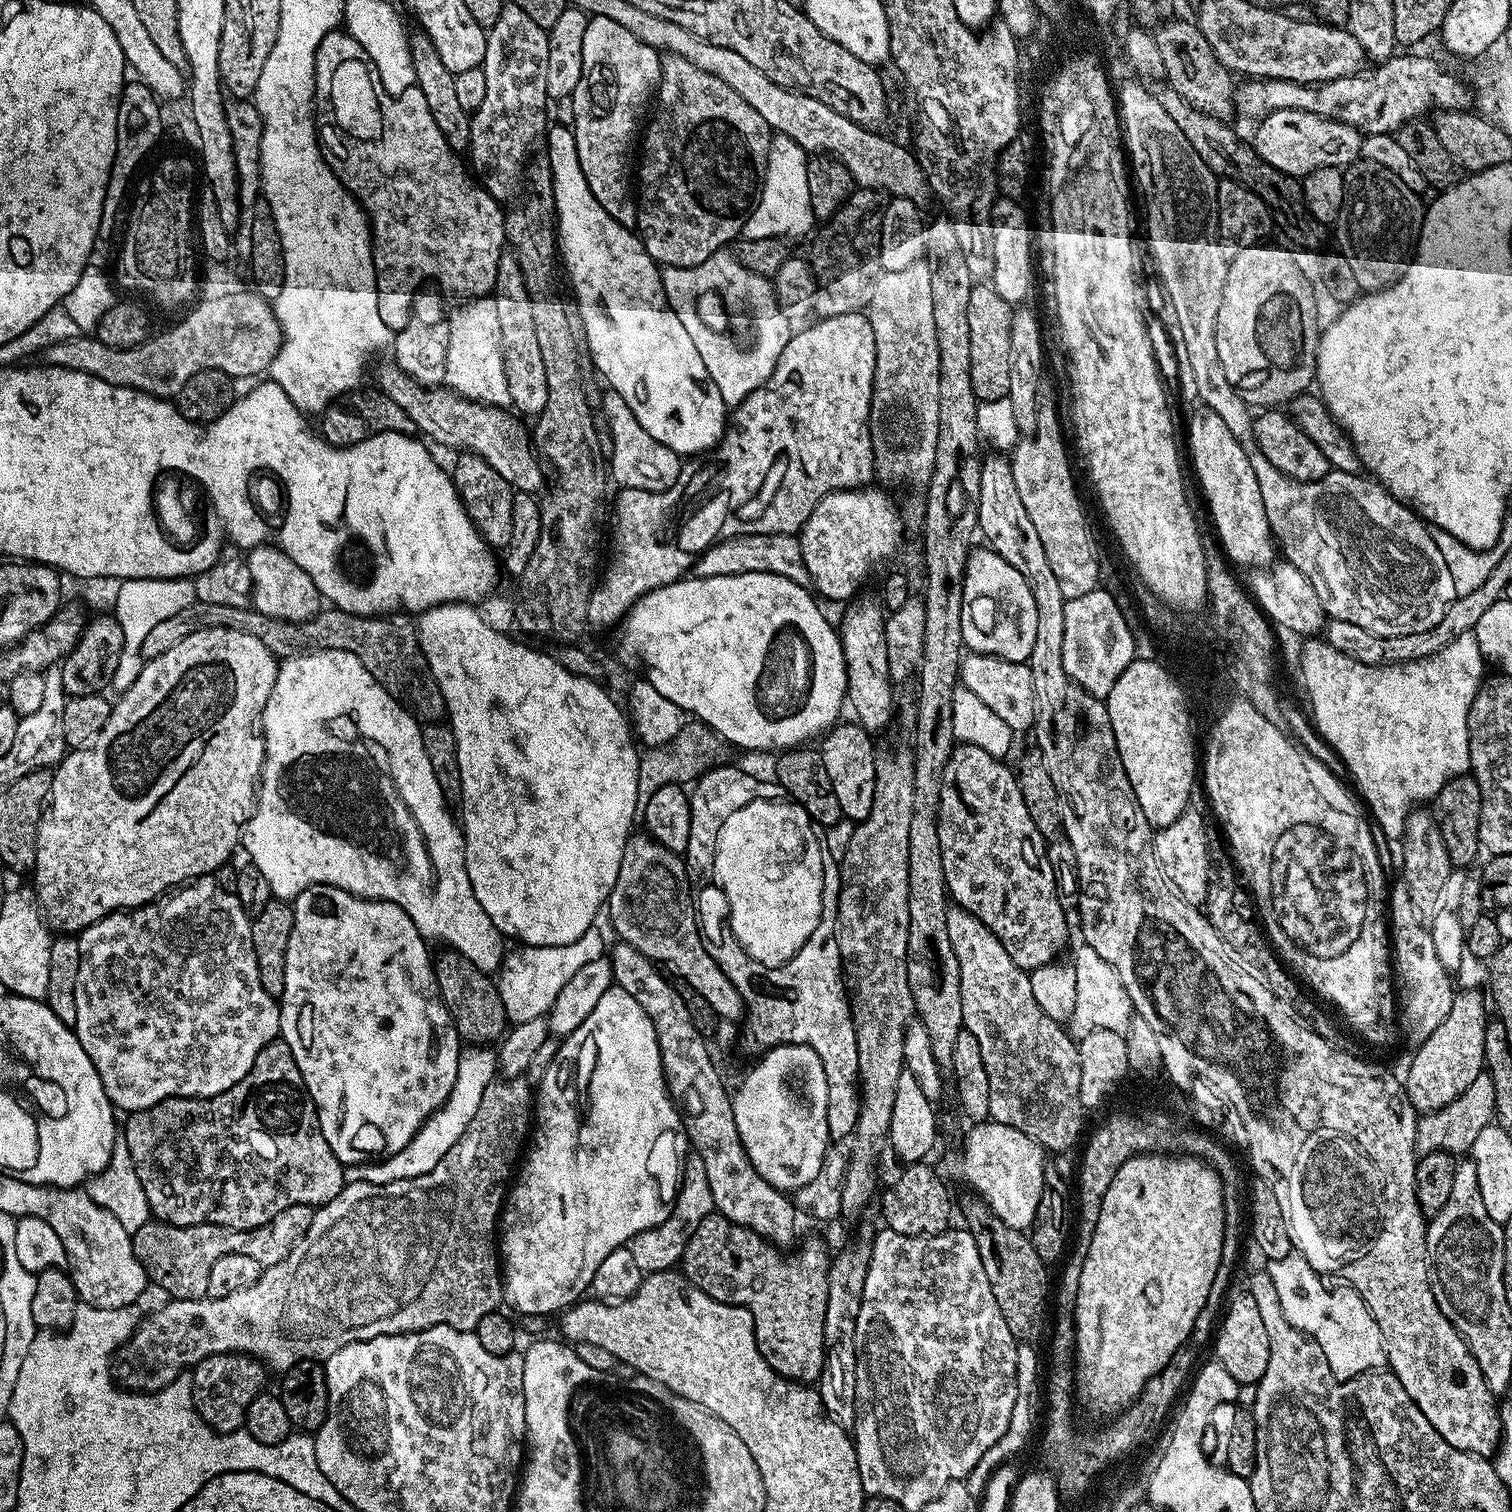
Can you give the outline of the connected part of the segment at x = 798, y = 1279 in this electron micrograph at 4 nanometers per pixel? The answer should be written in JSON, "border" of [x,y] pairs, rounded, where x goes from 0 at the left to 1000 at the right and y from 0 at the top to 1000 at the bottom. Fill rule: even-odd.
{"border":[[[468,804],[454,821],[451,843],[459,851],[464,853],[470,858],[478,862],[488,862],[495,865],[500,878],[500,887],[503,895],[509,903],[521,913],[536,916],[542,913],[545,906],[545,878],[548,860],[548,837],[549,827],[542,820],[534,820],[524,831],[518,831],[517,826],[505,820],[499,813],[488,811],[479,804]]]}

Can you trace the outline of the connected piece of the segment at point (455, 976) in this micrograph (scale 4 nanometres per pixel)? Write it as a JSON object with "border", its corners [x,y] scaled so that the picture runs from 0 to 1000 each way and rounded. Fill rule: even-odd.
{"border":[[[297,627],[292,628],[291,630],[286,636],[288,648],[305,688],[312,692],[327,690],[336,679],[334,665],[327,649],[322,644],[316,642],[307,632]]]}

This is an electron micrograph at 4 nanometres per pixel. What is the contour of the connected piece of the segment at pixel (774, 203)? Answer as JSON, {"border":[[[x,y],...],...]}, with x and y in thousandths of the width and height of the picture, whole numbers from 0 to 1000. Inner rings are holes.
{"border":[[[511,89],[511,96],[508,100],[508,112],[505,116],[505,123],[502,132],[500,134],[504,142],[501,144],[503,157],[515,156],[524,157],[534,153],[538,149],[538,144],[536,139],[536,123],[533,123],[533,110],[534,103],[531,98],[525,95],[521,90]]]}

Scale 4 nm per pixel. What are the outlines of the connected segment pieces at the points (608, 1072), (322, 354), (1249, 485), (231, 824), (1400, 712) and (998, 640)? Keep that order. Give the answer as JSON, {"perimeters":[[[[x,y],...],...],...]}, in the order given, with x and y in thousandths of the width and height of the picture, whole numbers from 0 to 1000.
{"perimeters":[[[[405,652],[401,655],[401,657],[398,658],[387,675],[372,686],[367,700],[354,720],[353,745],[351,749],[351,759],[338,784],[337,790],[332,800],[332,812],[329,815],[329,825],[332,829],[332,849],[335,862],[339,862],[347,870],[362,870],[364,868],[370,869],[382,862],[388,855],[386,854],[392,852],[393,843],[396,843],[396,837],[398,837],[401,829],[413,825],[422,816],[443,806],[443,800],[447,794],[447,786],[450,784],[451,768],[455,759],[455,751],[451,748],[451,736],[446,729],[446,726],[442,722],[442,716],[439,714],[433,676],[430,676],[427,668],[425,668],[425,665],[422,665],[422,663],[419,663],[414,655]]],[[[179,33],[179,38],[176,38],[176,44],[173,44],[173,49],[171,52],[171,54],[169,55],[169,60],[168,62],[168,68],[170,73],[173,75],[173,79],[175,81],[175,85],[173,86],[173,90],[173,102],[172,102],[172,107],[173,107],[173,123],[174,124],[174,132],[176,133],[179,140],[180,141],[181,146],[183,147],[184,155],[186,156],[186,161],[187,161],[187,168],[188,169],[188,187],[187,188],[187,193],[184,195],[183,199],[181,199],[181,206],[183,207],[183,210],[184,210],[184,213],[185,214],[185,221],[186,221],[186,226],[185,226],[185,231],[184,231],[184,234],[181,237],[181,239],[179,242],[177,243],[177,248],[179,251],[182,253],[184,255],[187,255],[187,258],[189,258],[189,263],[192,263],[192,266],[194,266],[194,269],[198,272],[202,274],[206,274],[206,272],[209,272],[208,274],[214,273],[214,271],[218,270],[220,267],[222,267],[223,265],[225,264],[226,262],[237,257],[239,256],[238,251],[241,249],[241,243],[243,241],[243,237],[245,237],[248,233],[251,233],[253,231],[254,229],[255,231],[260,227],[261,220],[257,218],[255,216],[255,213],[253,213],[253,210],[250,208],[250,194],[249,194],[249,177],[247,176],[247,173],[246,173],[246,151],[243,147],[243,142],[241,140],[240,138],[238,137],[238,133],[233,131],[232,128],[229,126],[228,124],[225,122],[225,119],[221,115],[221,112],[218,112],[218,110],[216,107],[214,106],[214,102],[213,100],[213,96],[210,92],[210,82],[210,80],[208,79],[208,74],[206,77],[206,65],[210,65],[210,62],[209,60],[209,42],[193,42],[193,45],[185,45],[185,37],[183,37],[183,34]]],[[[796,269],[792,270],[791,276],[786,280],[786,296],[788,298],[788,307],[791,309],[794,323],[799,330],[799,336],[804,346],[803,352],[810,367],[815,374],[841,374],[845,370],[845,362],[835,335],[835,324],[832,324],[829,308],[827,308],[824,298],[821,298],[819,290],[813,287],[811,279],[808,279],[803,271]]],[[[137,415],[123,419],[123,422],[110,429],[107,433],[100,435],[93,442],[91,448],[83,458],[79,458],[79,464],[77,462],[75,465],[70,480],[67,480],[60,492],[46,497],[36,507],[32,528],[26,535],[22,575],[24,597],[29,606],[29,610],[35,617],[52,618],[74,603],[94,601],[112,589],[129,582],[130,579],[140,578],[143,574],[154,568],[153,563],[159,558],[160,548],[168,536],[172,512],[175,510],[175,487],[172,474],[176,470],[179,456],[181,456],[183,441],[184,435],[165,418]]],[[[970,418],[970,419],[967,419],[964,422],[962,422],[962,425],[959,425],[959,427],[956,427],[954,430],[951,430],[948,433],[946,433],[943,435],[940,435],[940,437],[936,437],[935,438],[927,438],[927,439],[901,439],[901,438],[898,438],[895,435],[894,434],[891,434],[890,433],[888,433],[885,430],[882,430],[881,428],[879,427],[877,425],[874,425],[872,423],[870,424],[870,422],[866,423],[868,423],[866,425],[865,427],[863,427],[862,429],[860,431],[860,444],[861,446],[862,446],[862,452],[864,454],[865,454],[865,460],[866,462],[868,462],[868,468],[866,468],[866,474],[867,476],[869,477],[870,479],[870,483],[872,484],[874,489],[878,490],[879,493],[882,495],[882,496],[884,497],[884,500],[887,500],[887,501],[889,503],[889,507],[890,509],[891,513],[893,514],[895,513],[896,515],[897,515],[897,519],[898,521],[899,521],[899,524],[901,526],[902,526],[901,531],[903,532],[905,531],[905,534],[906,536],[907,536],[907,542],[909,543],[910,542],[909,547],[911,548],[913,547],[913,550],[914,552],[916,553],[918,556],[923,556],[925,556],[927,554],[928,554],[929,552],[929,547],[930,546],[930,544],[931,543],[931,539],[933,538],[933,537],[939,532],[941,530],[941,529],[946,530],[950,525],[952,524],[954,522],[954,520],[956,520],[956,517],[959,517],[962,515],[962,513],[968,513],[969,511],[970,511],[973,507],[973,501],[972,501],[972,491],[971,490],[970,487],[970,473],[972,472],[972,467],[975,464],[976,460],[978,459],[978,456],[979,454],[979,450],[981,450],[983,447],[983,437],[981,435],[981,433],[980,433],[980,430],[978,427],[978,425],[976,424],[976,420],[974,420],[974,418]]],[[[653,361],[641,364],[640,374],[638,377],[638,397],[636,398],[636,419],[638,427],[644,431],[665,435],[668,438],[678,438],[684,430],[684,419],[687,419],[687,401],[684,401],[684,393],[679,388],[679,382]]]]}

